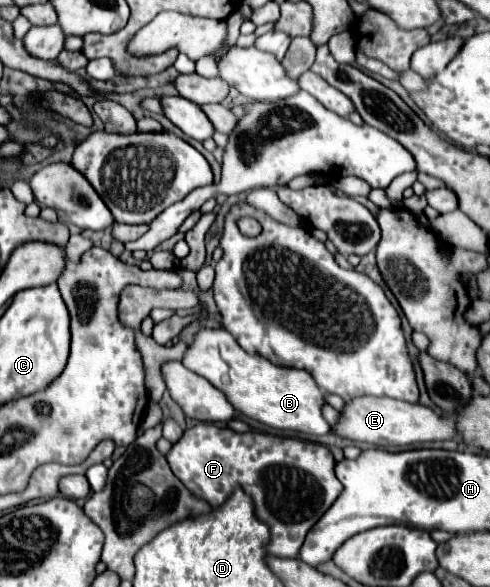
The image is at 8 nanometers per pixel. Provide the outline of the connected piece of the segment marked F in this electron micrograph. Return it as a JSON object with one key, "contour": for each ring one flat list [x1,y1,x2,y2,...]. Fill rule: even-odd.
{"contour":[[197,424,183,432,183,436,171,446,165,458,173,474,195,496,207,500,213,508,221,506,223,500,233,492,233,486,239,484,253,498,257,518,269,524,271,544,267,546,267,550,271,556,277,556,277,558,297,558,309,528,323,516,323,512,329,510,329,506,341,494,341,482,333,472,335,468,333,454,329,452,329,448,315,442,281,438,281,436,271,436,261,432,239,434,239,432,233,432,231,428,217,426,217,424]]}

